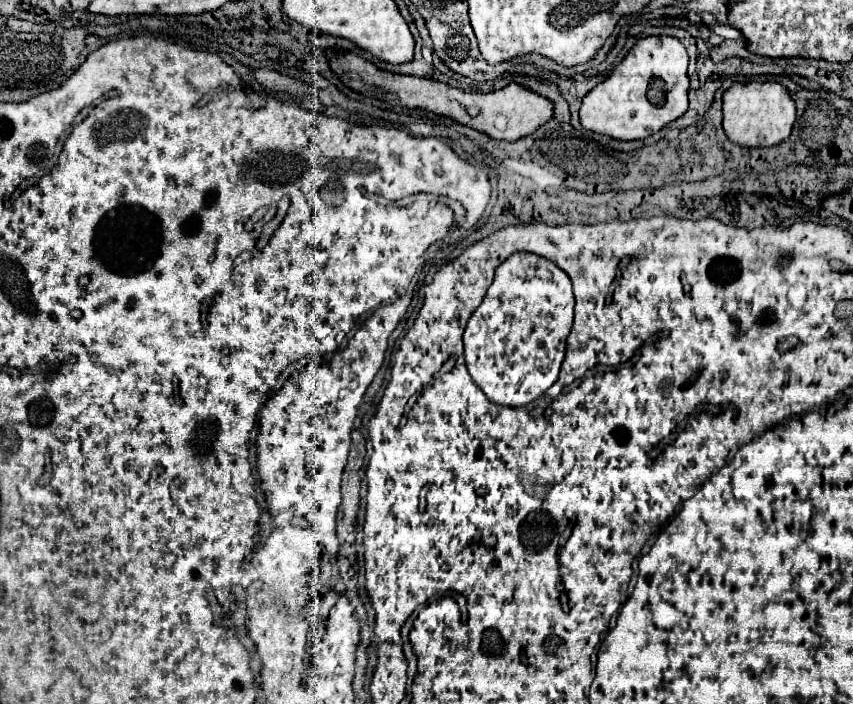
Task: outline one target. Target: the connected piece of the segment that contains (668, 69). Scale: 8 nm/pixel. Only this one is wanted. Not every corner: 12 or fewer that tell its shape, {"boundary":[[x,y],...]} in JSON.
{"boundary":[[642,37],[580,125],[646,139],[688,109],[688,55]]}

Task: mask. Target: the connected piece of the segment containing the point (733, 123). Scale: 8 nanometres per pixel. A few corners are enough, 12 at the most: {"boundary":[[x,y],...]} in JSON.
{"boundary":[[776,81],[734,83],[724,131],[740,147],[790,137],[796,105]]}

